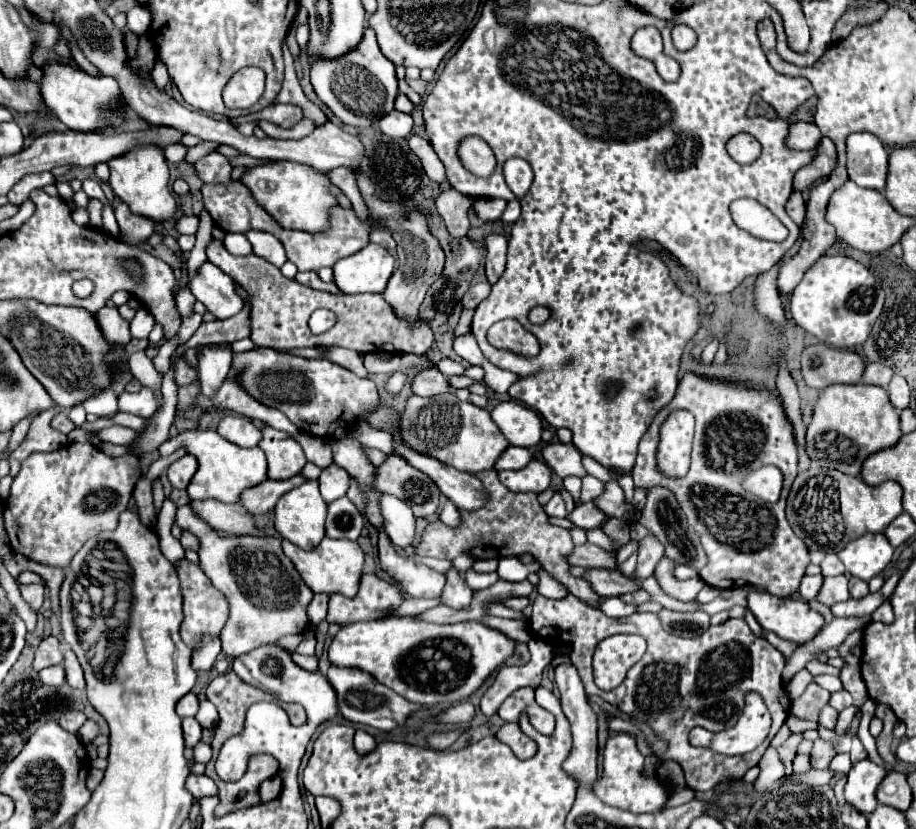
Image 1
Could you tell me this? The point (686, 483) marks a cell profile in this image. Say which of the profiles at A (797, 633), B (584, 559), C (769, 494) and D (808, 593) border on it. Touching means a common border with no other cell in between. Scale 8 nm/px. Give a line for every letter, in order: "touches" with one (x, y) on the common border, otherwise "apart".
A: touches (770, 593)
B: apart
C: touches (757, 495)
D: touches (800, 583)

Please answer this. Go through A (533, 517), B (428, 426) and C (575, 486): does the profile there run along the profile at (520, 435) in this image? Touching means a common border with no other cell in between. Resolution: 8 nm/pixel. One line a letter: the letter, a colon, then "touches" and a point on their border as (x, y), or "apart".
A: apart
B: touches (499, 429)
C: apart

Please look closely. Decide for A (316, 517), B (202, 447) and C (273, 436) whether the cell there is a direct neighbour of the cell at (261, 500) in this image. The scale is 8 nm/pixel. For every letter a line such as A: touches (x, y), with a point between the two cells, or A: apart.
A: touches (288, 491)
B: touches (251, 487)
C: touches (284, 479)

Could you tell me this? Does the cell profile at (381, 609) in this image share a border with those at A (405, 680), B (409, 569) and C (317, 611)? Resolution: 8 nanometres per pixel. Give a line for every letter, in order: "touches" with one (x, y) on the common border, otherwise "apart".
A: touches (367, 620)
B: touches (401, 590)
C: touches (327, 608)

